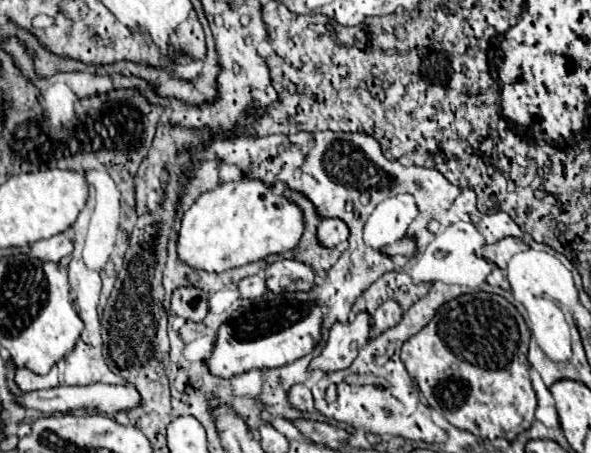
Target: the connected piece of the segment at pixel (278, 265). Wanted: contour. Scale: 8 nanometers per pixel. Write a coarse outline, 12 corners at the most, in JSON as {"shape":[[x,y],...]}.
{"shape":[[298,259],[266,267],[272,293],[310,291],[312,267]]}

